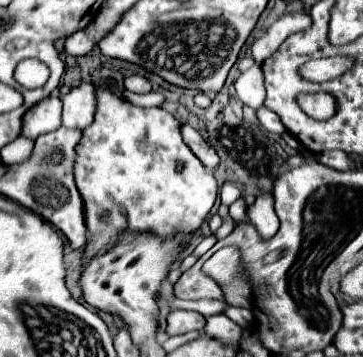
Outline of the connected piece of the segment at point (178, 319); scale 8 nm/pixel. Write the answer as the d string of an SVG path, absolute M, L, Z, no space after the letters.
M171 310L169 318L167 318L167 334L175 336L175 334L185 334L191 330L203 332L205 328L205 316L199 312L181 312L181 310Z

